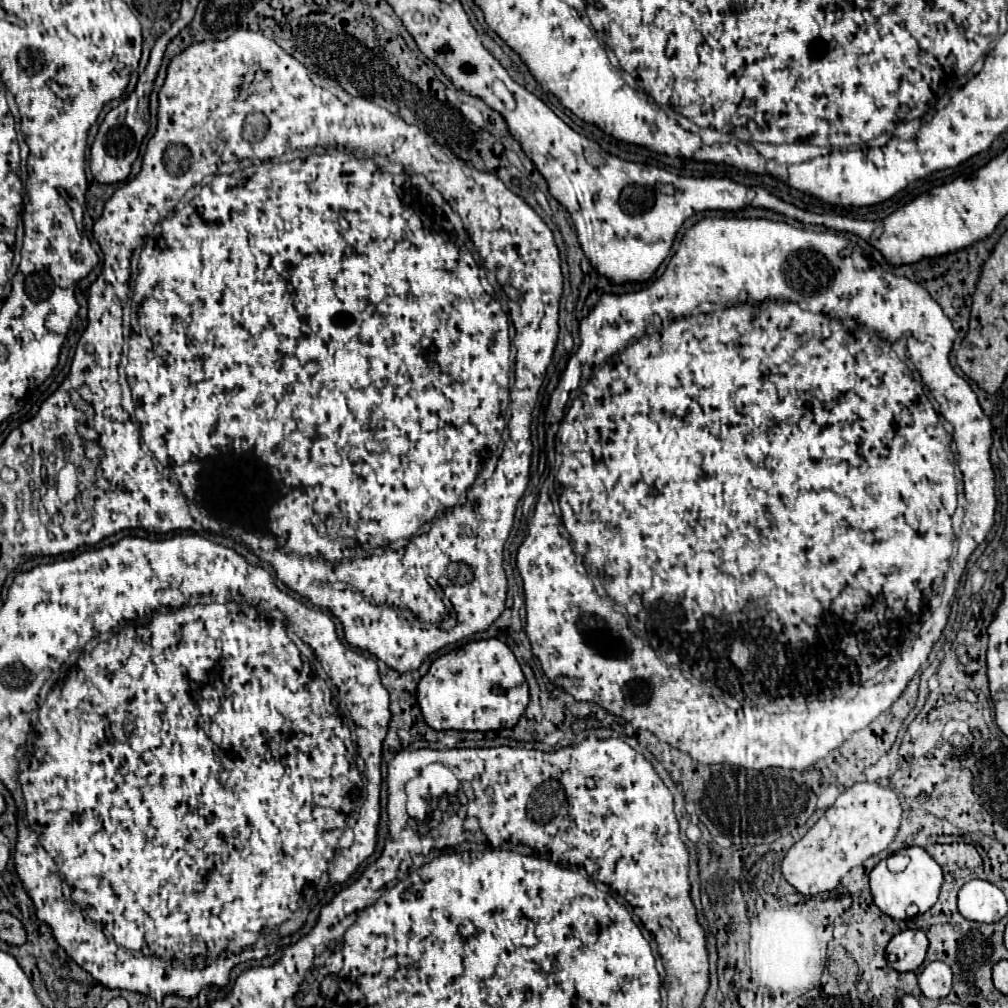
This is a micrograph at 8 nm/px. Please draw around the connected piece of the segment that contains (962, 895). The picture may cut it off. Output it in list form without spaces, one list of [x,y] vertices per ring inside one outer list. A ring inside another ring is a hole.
[[[973,879],[959,891],[959,913],[979,923],[995,923],[1005,917],[1007,901],[997,885],[985,879]]]

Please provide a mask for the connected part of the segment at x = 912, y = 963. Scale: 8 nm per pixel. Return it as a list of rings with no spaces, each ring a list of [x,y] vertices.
[[[905,929],[889,941],[885,949],[887,963],[895,971],[915,971],[923,963],[927,947],[929,947],[929,941],[923,931]]]

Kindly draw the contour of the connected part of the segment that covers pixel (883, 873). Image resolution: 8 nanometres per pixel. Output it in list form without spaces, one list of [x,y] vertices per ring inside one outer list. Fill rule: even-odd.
[[[907,847],[901,849],[903,855],[907,855],[911,859],[911,863],[907,865],[905,871],[901,873],[893,873],[887,869],[885,861],[879,861],[875,865],[875,869],[869,873],[869,887],[871,887],[871,895],[873,895],[873,903],[891,919],[905,919],[905,909],[915,903],[919,907],[921,913],[927,913],[939,897],[939,889],[943,883],[943,871],[939,867],[939,863],[921,847]]]

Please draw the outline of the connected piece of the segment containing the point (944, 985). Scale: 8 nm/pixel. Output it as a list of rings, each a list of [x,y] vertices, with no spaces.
[[[933,961],[919,975],[919,989],[929,999],[943,999],[951,991],[951,981],[953,981],[953,975],[949,965],[941,961]]]

